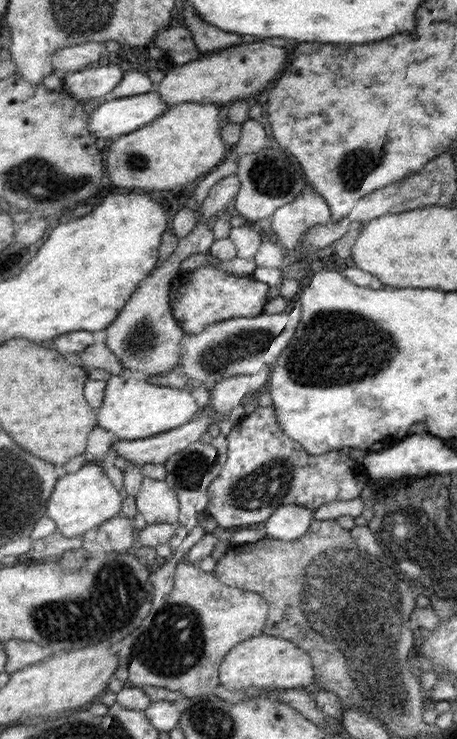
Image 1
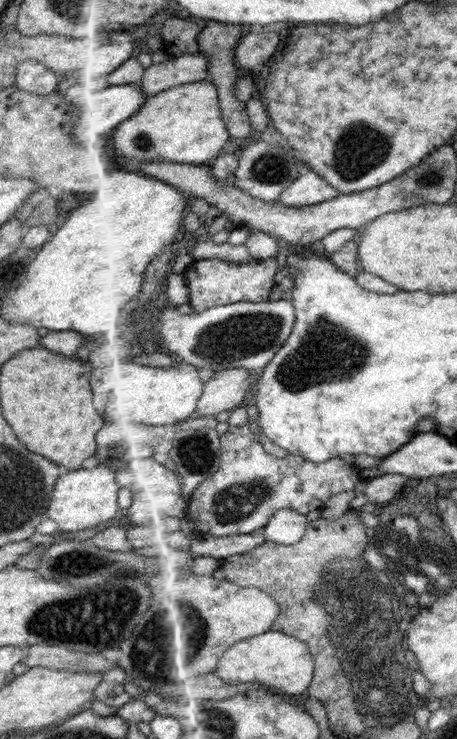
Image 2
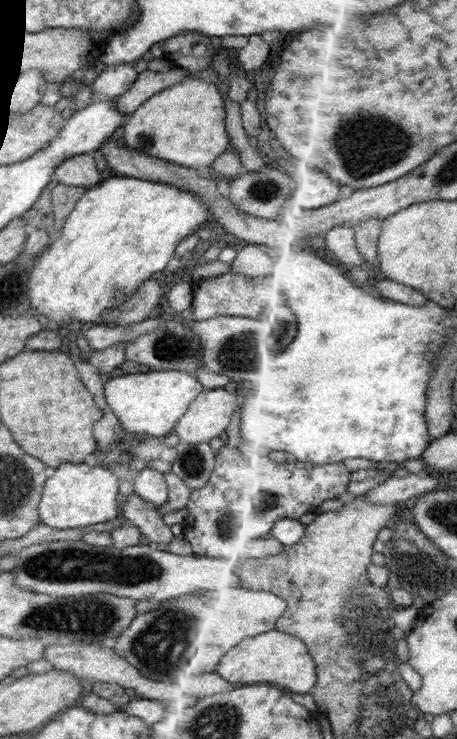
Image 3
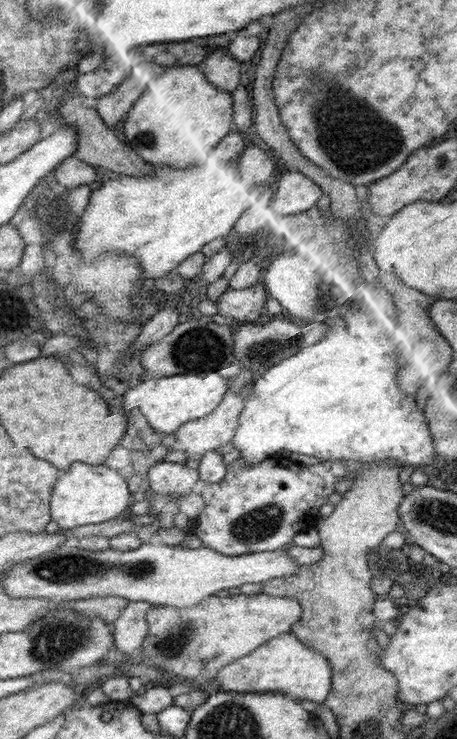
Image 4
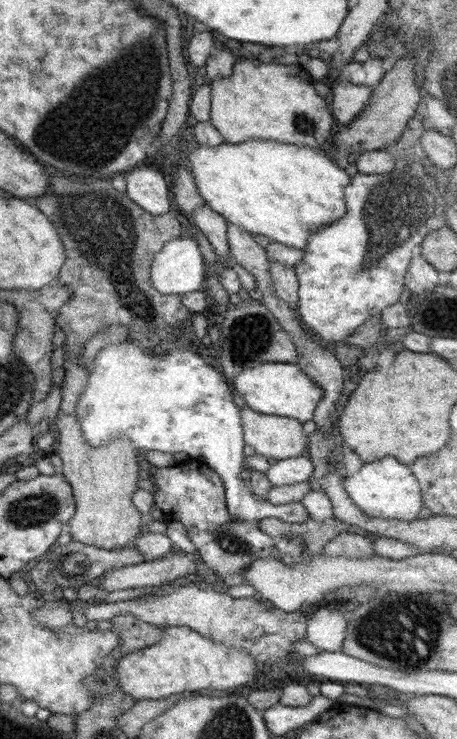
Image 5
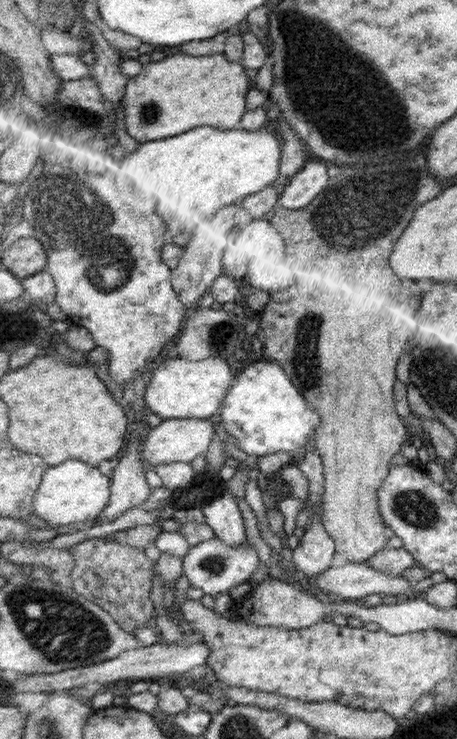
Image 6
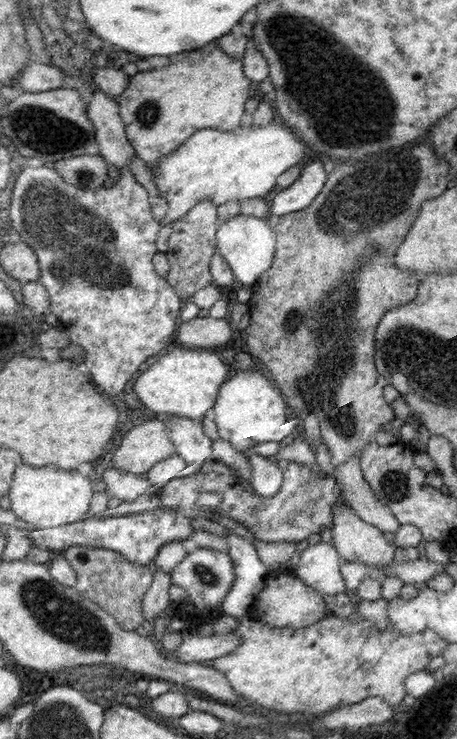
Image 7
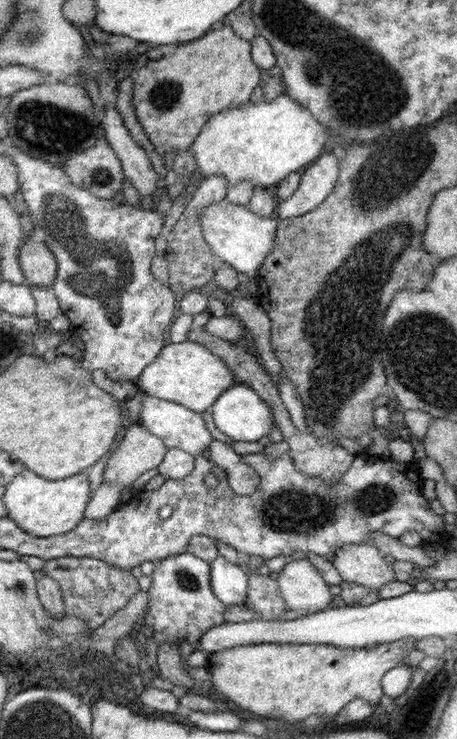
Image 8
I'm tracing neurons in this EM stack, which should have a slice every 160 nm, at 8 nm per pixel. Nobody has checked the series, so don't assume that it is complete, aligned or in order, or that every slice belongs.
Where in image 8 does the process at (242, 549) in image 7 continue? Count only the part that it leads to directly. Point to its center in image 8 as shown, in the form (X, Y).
(229, 582)

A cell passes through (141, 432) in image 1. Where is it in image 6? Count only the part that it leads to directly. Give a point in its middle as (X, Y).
(181, 389)

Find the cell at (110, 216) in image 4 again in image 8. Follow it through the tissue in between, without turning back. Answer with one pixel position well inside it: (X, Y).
(263, 142)

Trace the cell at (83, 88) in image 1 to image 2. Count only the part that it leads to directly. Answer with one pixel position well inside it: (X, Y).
(118, 49)

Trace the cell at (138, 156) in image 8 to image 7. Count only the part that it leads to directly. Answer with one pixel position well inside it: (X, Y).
(114, 146)

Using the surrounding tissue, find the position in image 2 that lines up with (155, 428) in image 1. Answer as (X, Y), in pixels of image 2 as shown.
(157, 415)

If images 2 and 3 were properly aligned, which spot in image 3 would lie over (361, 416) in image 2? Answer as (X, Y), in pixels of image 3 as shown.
(362, 419)

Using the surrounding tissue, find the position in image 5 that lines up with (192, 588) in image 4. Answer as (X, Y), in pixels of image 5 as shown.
(271, 589)

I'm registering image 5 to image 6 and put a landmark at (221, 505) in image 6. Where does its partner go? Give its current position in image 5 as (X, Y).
(241, 503)

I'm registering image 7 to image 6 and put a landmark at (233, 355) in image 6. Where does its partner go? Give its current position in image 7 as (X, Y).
(223, 354)

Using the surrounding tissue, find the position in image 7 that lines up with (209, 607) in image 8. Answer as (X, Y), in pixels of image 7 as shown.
(223, 610)

